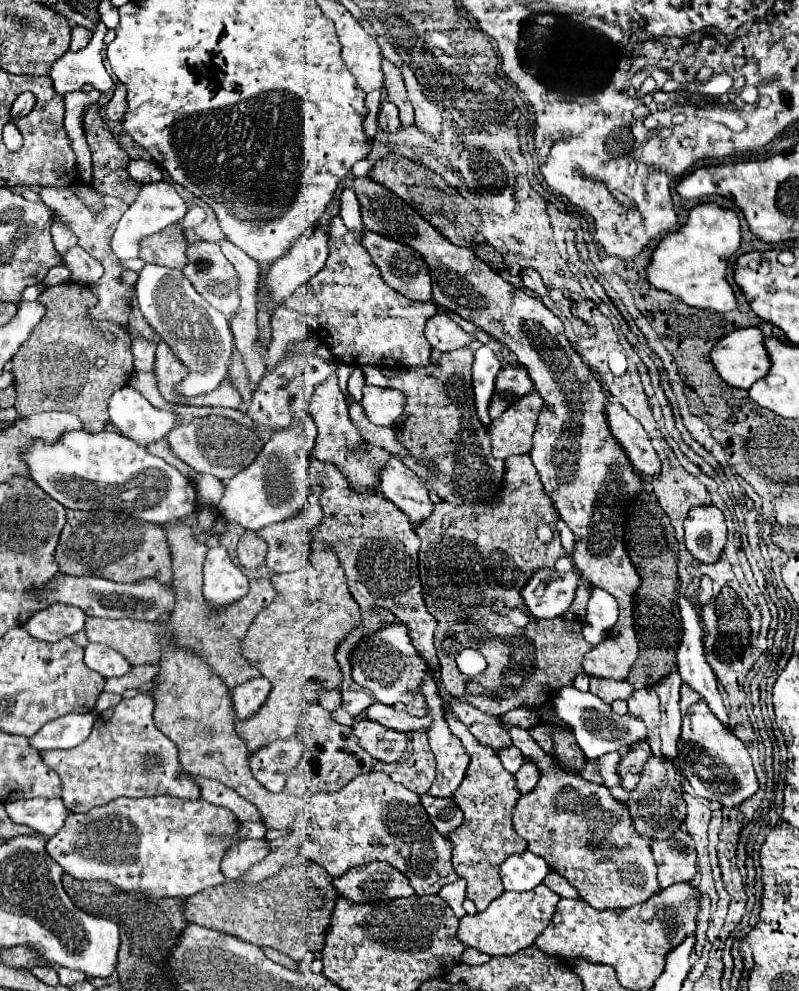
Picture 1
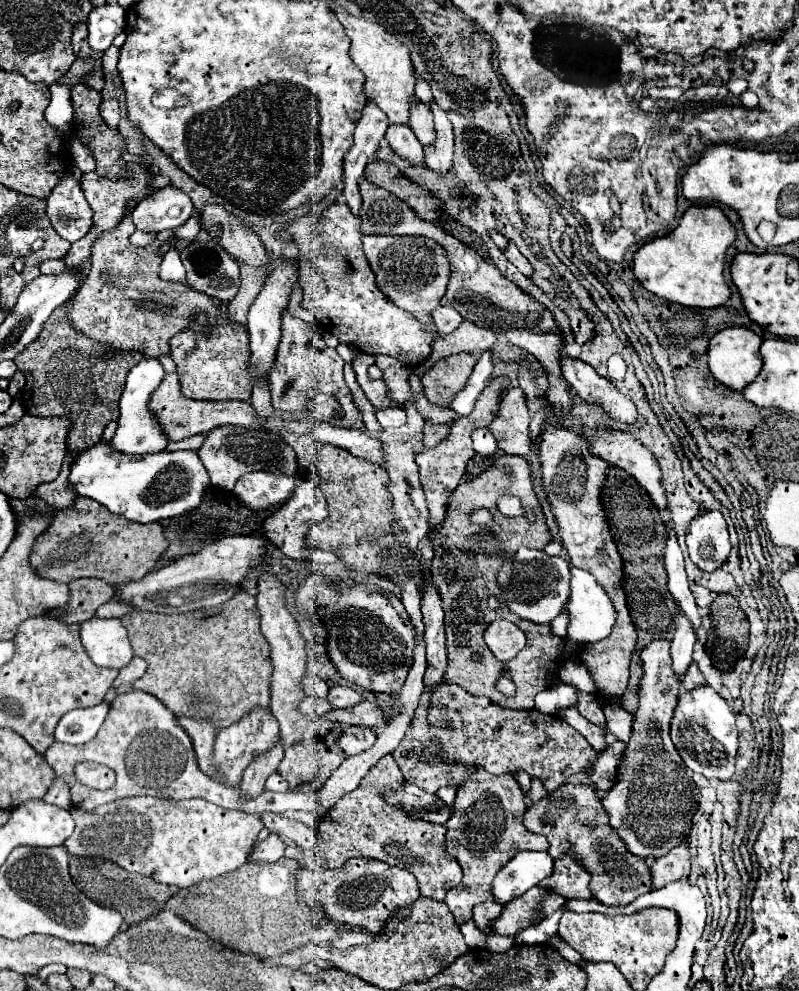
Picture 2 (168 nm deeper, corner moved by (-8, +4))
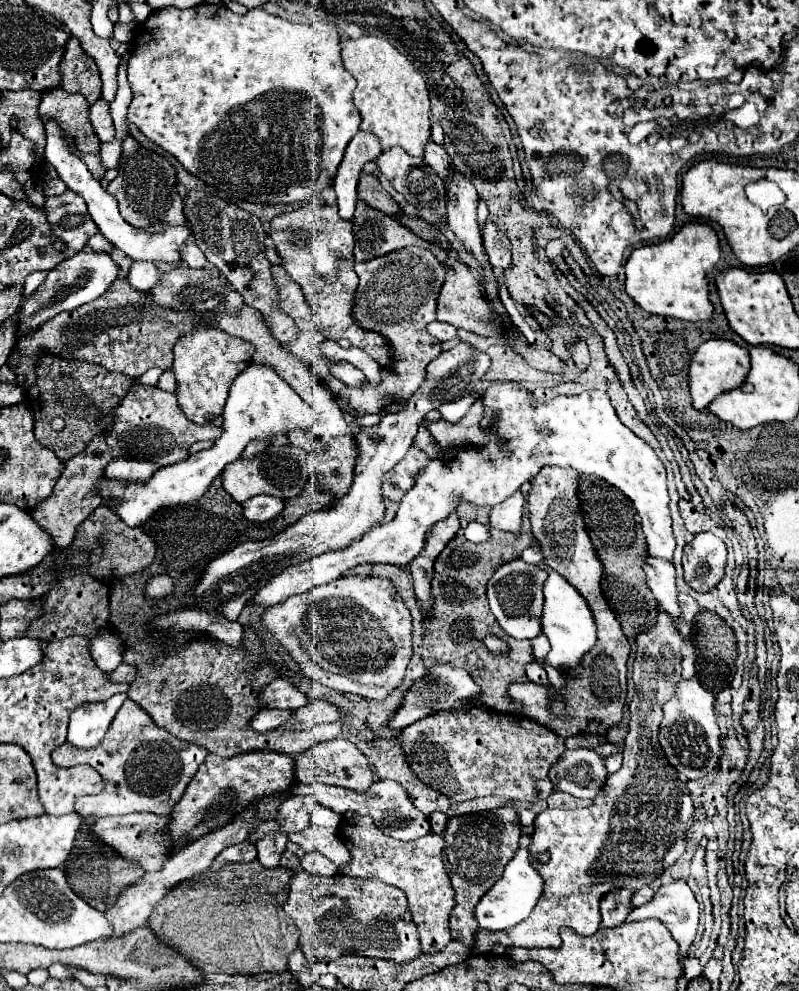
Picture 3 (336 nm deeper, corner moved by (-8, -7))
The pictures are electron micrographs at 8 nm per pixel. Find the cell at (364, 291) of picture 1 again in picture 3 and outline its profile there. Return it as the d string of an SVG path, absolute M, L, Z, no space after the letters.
M302 206L294 212L276 216L270 226L270 236L276 244L282 266L300 284L306 302L312 308L316 328L328 340L350 340L352 346L368 352L380 366L392 366L396 356L388 338L374 330L364 330L354 320L354 296L358 288L358 276L354 272L354 236L352 222L338 216L338 206Z

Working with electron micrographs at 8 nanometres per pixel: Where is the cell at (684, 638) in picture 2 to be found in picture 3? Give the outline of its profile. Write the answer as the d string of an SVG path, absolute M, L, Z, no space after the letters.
M648 556L644 572L646 572L646 582L652 594L656 596L660 608L664 608L672 616L676 628L680 630L680 604L678 604L674 566L668 564L666 560L656 560Z

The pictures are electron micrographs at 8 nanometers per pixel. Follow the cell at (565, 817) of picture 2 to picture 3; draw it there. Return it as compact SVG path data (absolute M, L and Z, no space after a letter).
M612 890L602 896L600 912L602 912L602 928L620 926L632 910L632 890Z

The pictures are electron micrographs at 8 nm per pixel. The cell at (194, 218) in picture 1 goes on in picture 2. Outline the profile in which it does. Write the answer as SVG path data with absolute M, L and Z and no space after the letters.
M190 217L180 229L174 231L174 237L178 237L178 241L196 241L198 237L198 231L200 231L200 223L196 223L198 219L196 217Z

